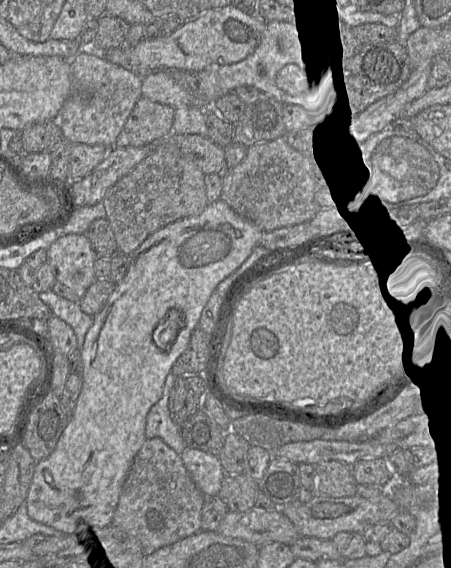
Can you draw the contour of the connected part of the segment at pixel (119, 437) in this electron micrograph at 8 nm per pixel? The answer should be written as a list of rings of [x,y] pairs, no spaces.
[[[219,199],[213,203],[209,203],[198,216],[179,219],[155,231],[148,236],[133,254],[129,255],[130,265],[126,275],[115,285],[115,289],[103,309],[94,316],[93,325],[86,334],[81,349],[83,386],[77,398],[75,410],[60,436],[54,451],[47,458],[37,462],[26,498],[27,512],[31,519],[51,526],[62,533],[73,534],[75,536],[84,536],[90,532],[107,529],[112,526],[123,485],[137,453],[147,439],[145,433],[147,415],[151,407],[162,397],[167,375],[172,371],[176,360],[187,350],[192,332],[199,326],[201,313],[218,284],[243,264],[253,249],[259,244],[263,233],[264,231],[256,224],[237,214],[225,201]]]

